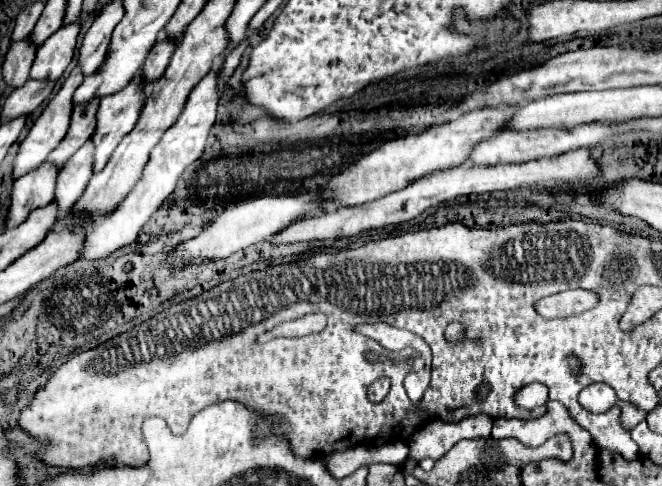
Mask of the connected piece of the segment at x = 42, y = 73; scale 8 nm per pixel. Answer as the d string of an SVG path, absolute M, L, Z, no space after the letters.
M72 22L56 30L36 52L30 78L52 78L58 80L66 66L72 62L76 50L76 38L80 34L80 22Z

